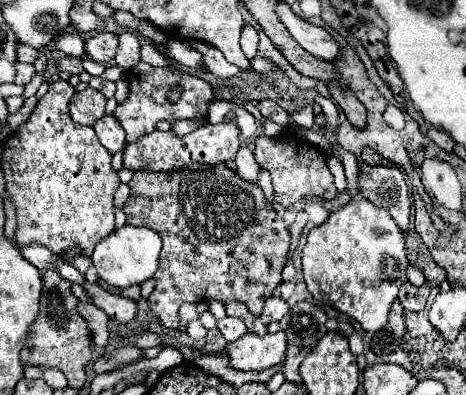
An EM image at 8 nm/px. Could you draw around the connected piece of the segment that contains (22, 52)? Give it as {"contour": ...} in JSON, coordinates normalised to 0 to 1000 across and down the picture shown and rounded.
{"contour":[[[39,111],[34,142],[39,142],[39,157],[73,157],[82,147],[82,127],[60,111]]]}

